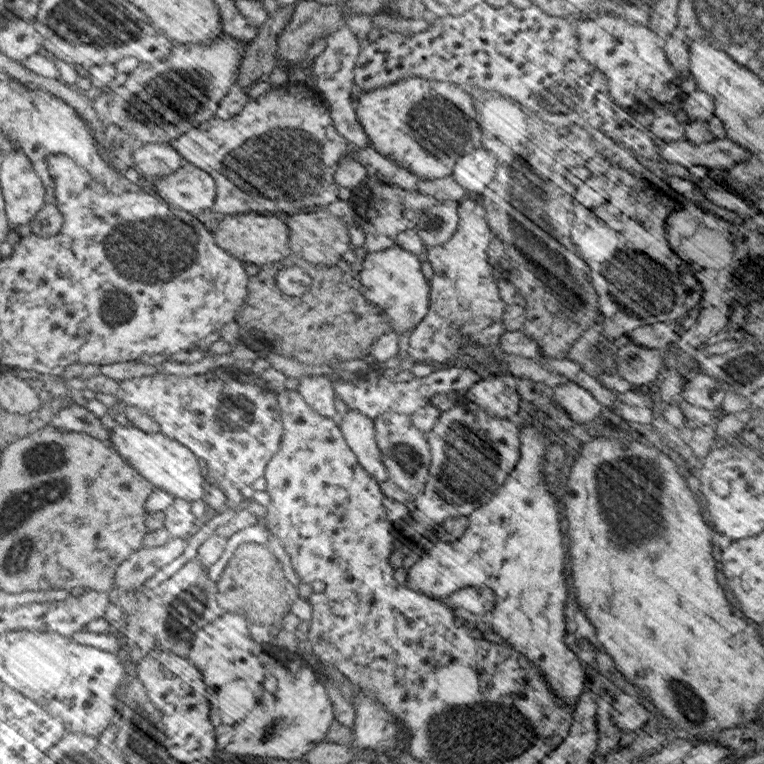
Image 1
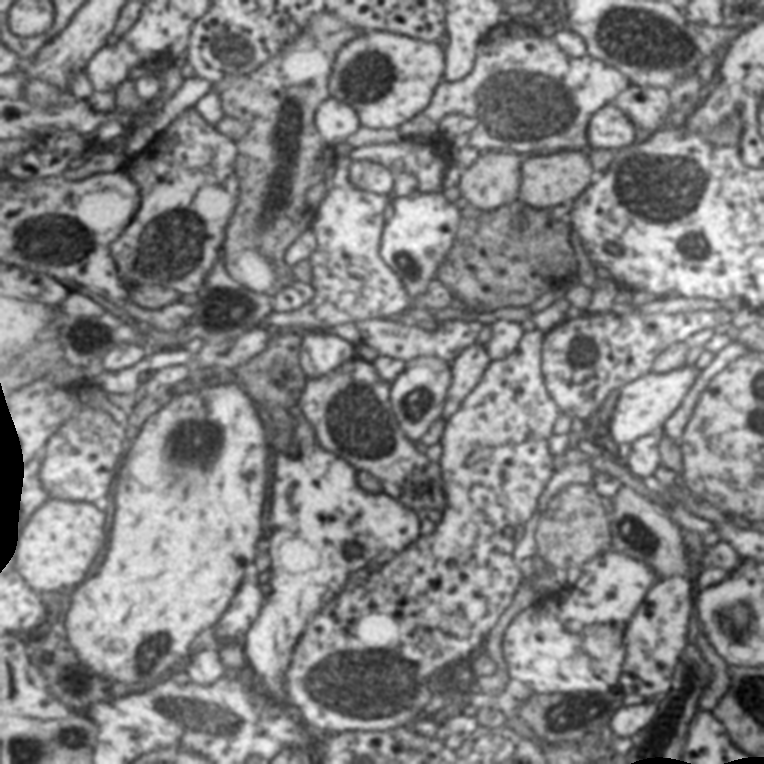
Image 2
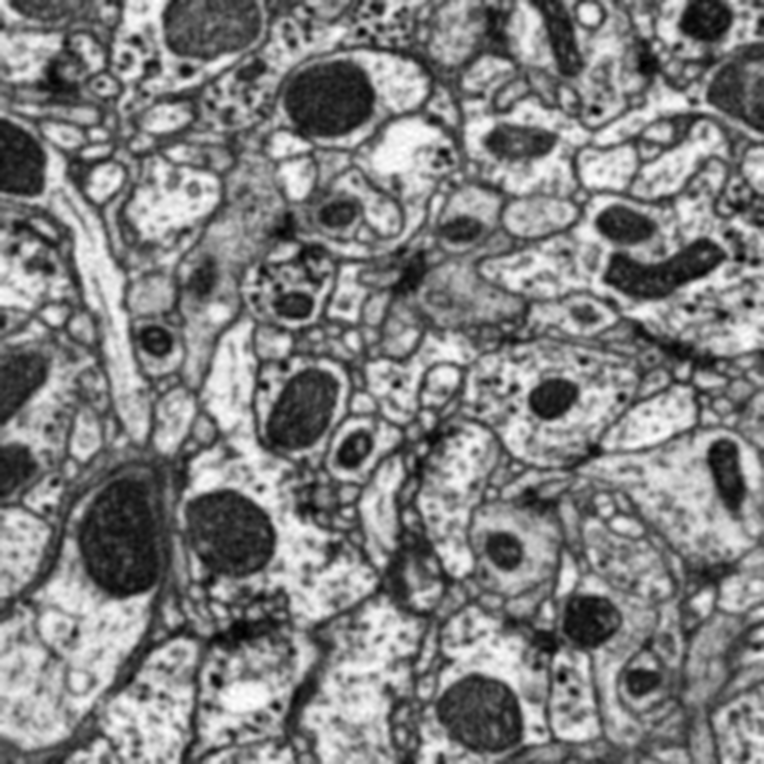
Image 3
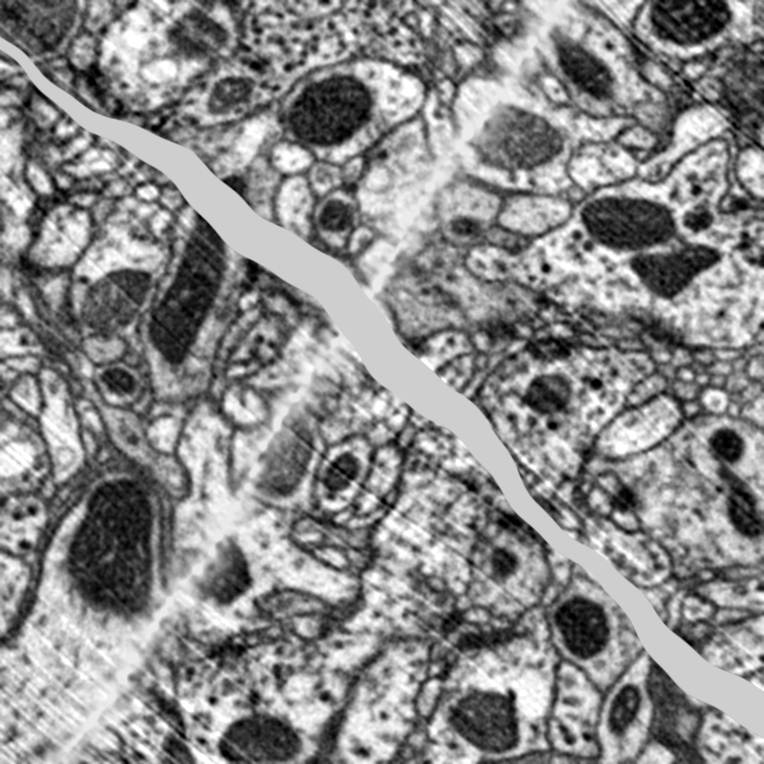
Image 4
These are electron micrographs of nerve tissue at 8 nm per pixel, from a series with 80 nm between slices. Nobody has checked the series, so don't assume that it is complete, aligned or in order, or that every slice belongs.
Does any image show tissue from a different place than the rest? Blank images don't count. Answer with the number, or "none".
none

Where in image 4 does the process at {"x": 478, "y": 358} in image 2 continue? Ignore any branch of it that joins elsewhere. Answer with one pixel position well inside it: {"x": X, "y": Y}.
{"x": 386, "y": 468}

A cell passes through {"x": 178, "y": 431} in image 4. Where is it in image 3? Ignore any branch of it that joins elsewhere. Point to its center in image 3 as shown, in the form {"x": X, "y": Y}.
{"x": 177, "y": 411}

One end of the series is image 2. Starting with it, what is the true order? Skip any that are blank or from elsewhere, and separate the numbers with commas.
2, 1, 4, 3

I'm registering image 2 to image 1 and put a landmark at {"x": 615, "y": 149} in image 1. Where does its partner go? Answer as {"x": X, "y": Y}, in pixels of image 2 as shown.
{"x": 191, "y": 106}

